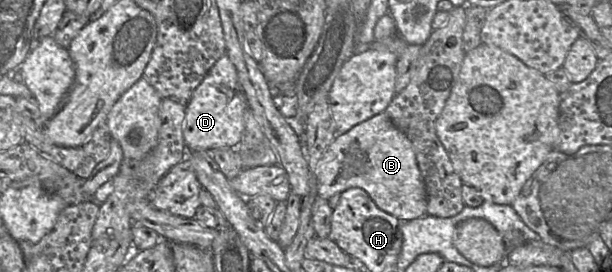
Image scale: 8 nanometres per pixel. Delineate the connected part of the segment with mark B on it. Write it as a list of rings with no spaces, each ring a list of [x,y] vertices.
[[[384,111],[339,135],[316,165],[318,198],[329,200],[350,188],[361,188],[384,212],[399,220],[427,213],[427,193],[415,151],[408,137],[397,129]]]

